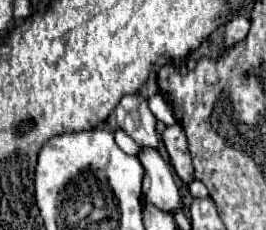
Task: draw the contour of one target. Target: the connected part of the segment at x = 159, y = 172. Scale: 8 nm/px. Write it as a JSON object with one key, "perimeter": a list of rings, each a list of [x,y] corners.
{"perimeter":[[[144,148],[138,158],[146,170],[144,182],[142,182],[142,192],[146,202],[154,204],[166,214],[176,214],[178,210],[182,210],[184,202],[182,202],[180,190],[162,156],[156,150]]]}

